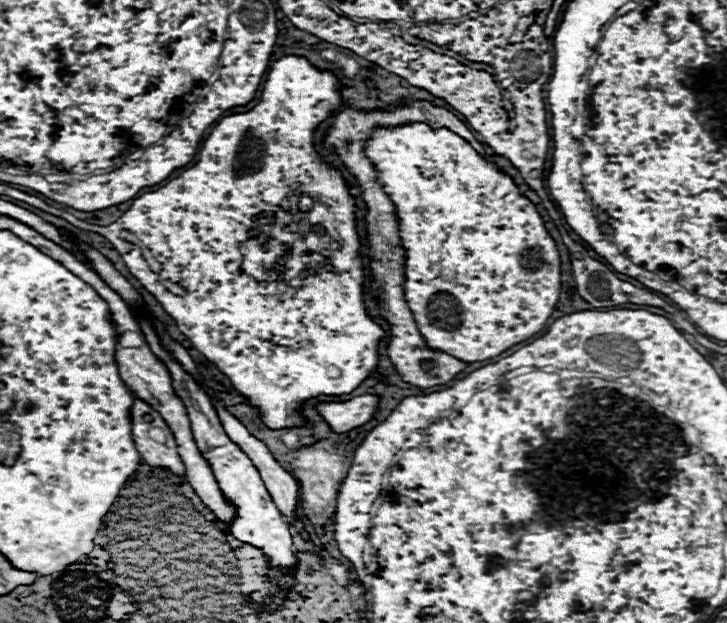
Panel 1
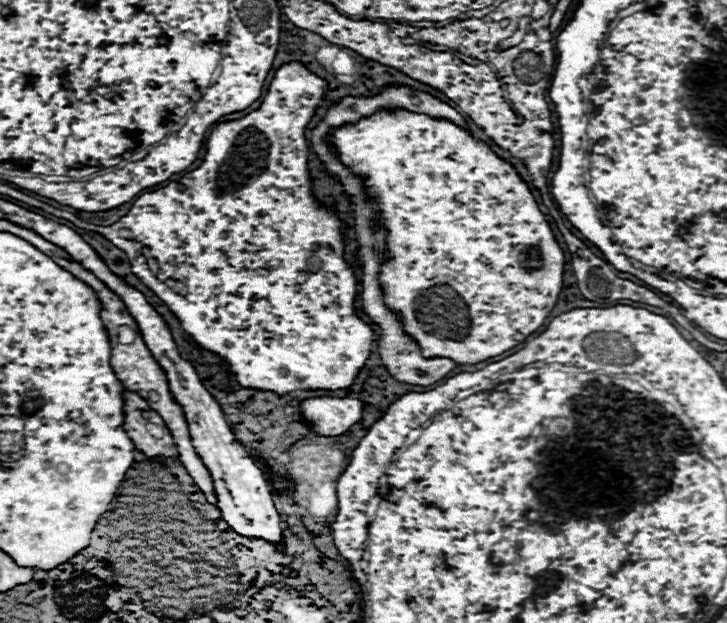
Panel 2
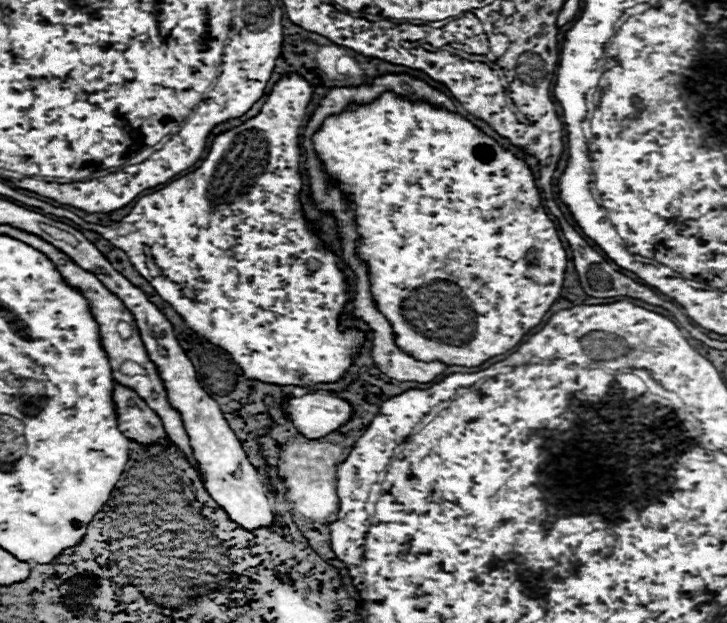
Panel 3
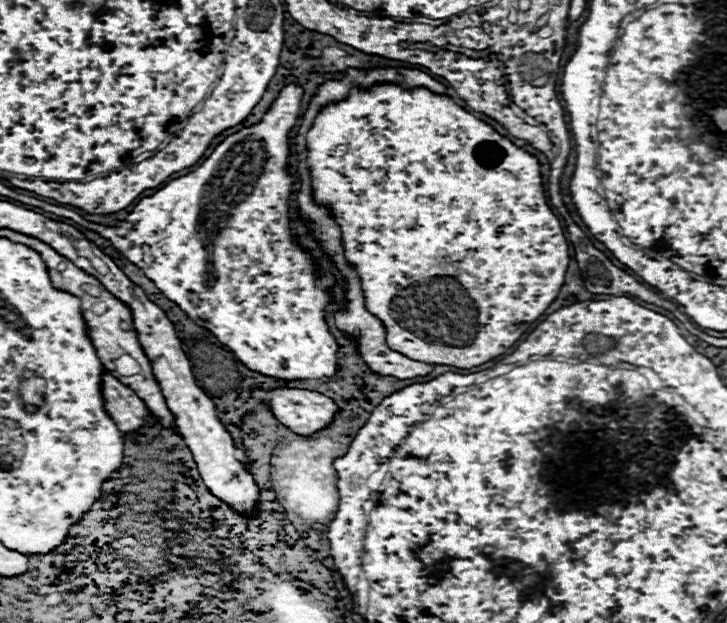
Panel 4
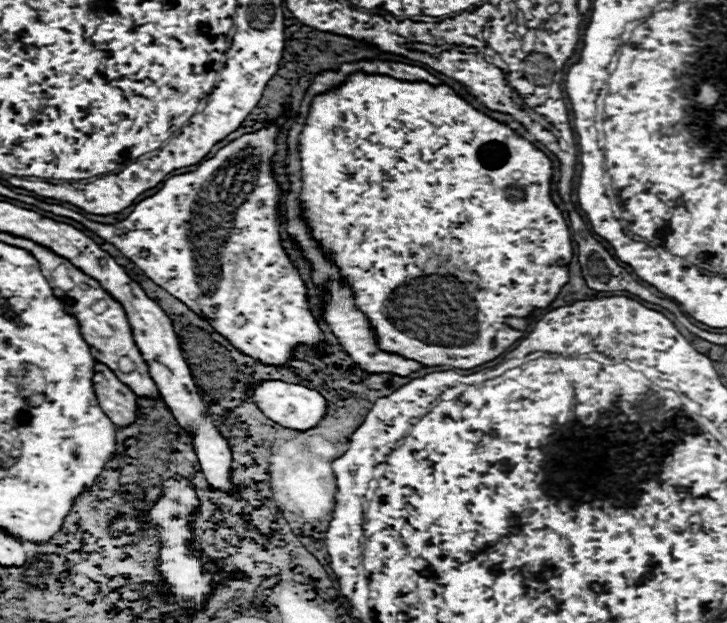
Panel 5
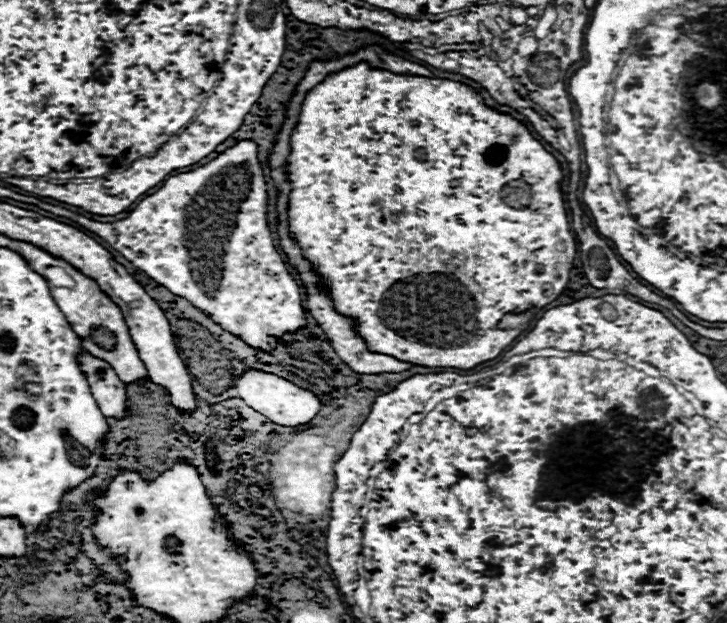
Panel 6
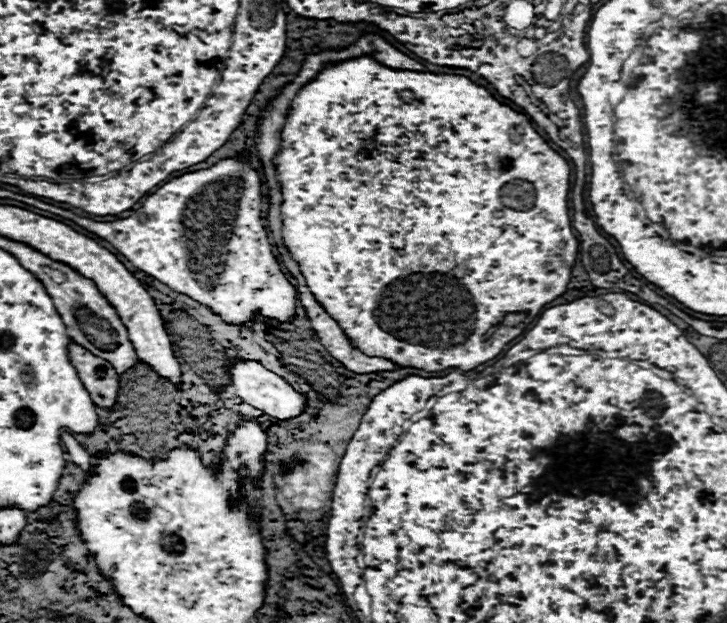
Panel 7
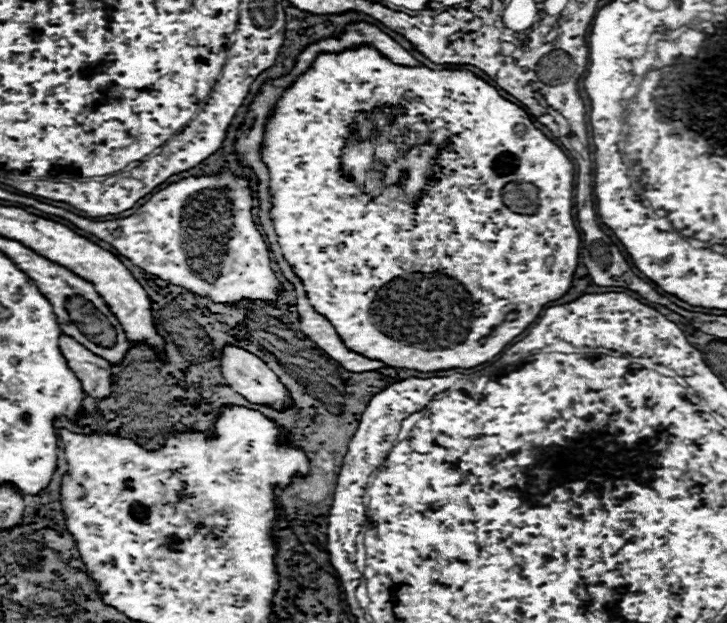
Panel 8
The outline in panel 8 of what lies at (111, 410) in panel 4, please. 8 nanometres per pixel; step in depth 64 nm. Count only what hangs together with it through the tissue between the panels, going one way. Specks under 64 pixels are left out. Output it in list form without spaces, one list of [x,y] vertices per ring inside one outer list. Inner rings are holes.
[[[60,336],[60,352],[64,354],[68,368],[76,374],[82,388],[94,398],[106,398],[110,394],[110,364],[88,352],[74,338]]]

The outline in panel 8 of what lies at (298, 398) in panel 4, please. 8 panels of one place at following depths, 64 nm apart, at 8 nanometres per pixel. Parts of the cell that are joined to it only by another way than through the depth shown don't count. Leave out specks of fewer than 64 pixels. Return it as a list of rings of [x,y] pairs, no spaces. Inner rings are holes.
[[[226,344],[224,350],[220,352],[218,360],[220,360],[218,368],[220,368],[226,384],[234,392],[242,394],[246,400],[250,400],[254,404],[268,404],[268,406],[274,406],[274,408],[282,408],[286,402],[290,402],[290,396],[288,396],[284,384],[280,382],[280,378],[268,368],[268,364],[264,360],[250,354],[248,350],[234,346],[234,344]]]

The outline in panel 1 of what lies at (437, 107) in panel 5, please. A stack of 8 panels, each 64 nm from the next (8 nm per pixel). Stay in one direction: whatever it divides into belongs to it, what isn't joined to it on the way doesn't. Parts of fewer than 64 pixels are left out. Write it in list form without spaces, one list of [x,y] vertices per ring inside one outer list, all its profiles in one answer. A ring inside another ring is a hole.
[[[424,122],[404,124],[398,128],[372,130],[370,138],[364,144],[364,154],[370,156],[370,160],[374,162],[374,168],[378,172],[378,182],[384,186],[388,198],[396,206],[398,236],[400,236],[402,246],[406,248],[404,282],[402,282],[404,298],[416,318],[416,326],[418,326],[424,342],[428,344],[428,348],[446,352],[464,362],[482,362],[482,360],[502,354],[504,350],[512,348],[514,344],[524,342],[526,338],[534,336],[536,332],[540,332],[544,328],[546,320],[550,318],[550,314],[558,302],[558,294],[560,294],[560,276],[562,276],[560,274],[560,252],[558,252],[556,242],[552,240],[550,232],[546,230],[536,206],[526,196],[520,194],[520,188],[514,184],[514,180],[506,172],[502,172],[490,158],[486,158],[486,156],[482,158],[482,154],[478,154],[468,142],[464,142],[464,138],[460,138],[458,134],[452,134],[452,130],[432,128]]]

